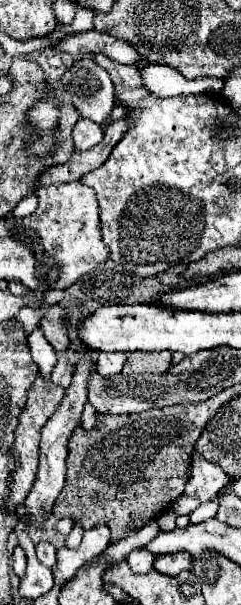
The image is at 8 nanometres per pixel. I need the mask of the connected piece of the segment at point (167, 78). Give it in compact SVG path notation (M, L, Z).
M151 65L147 69L140 70L143 85L157 97L173 97L173 95L199 95L199 93L221 93L223 81L219 79L193 79L187 81L185 77L177 75L177 71L163 67L163 65Z

